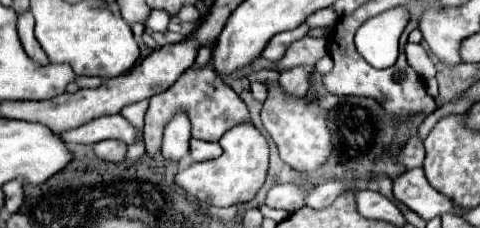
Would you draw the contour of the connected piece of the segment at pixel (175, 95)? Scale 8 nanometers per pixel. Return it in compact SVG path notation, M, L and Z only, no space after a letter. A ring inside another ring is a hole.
M191 66L189 70L185 70L179 76L179 80L169 90L165 90L149 100L149 110L145 116L147 154L153 156L159 152L159 142L163 140L163 128L175 116L175 106L181 106L181 110L189 116L193 138L201 138L201 140L209 140L209 142L217 142L235 124L251 122L245 102L233 92L231 86L227 86L217 76L217 72L213 72L211 66L203 66L203 68Z

